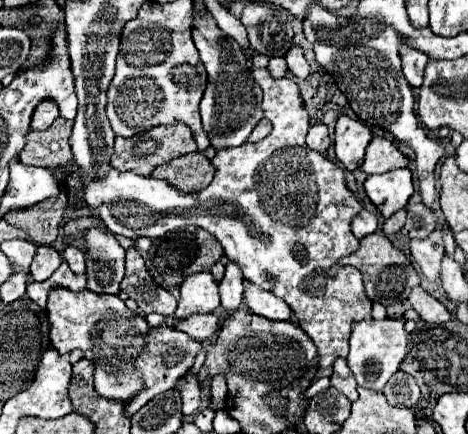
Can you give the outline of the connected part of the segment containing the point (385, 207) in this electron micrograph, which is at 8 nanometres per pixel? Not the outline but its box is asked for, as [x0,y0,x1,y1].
[364,169,414,219]

